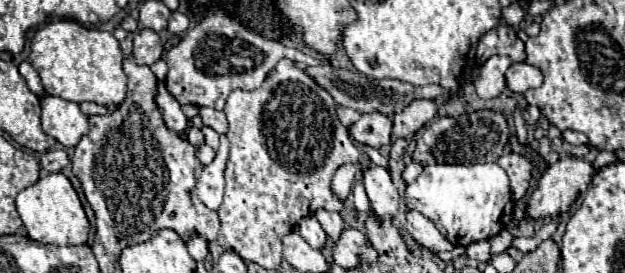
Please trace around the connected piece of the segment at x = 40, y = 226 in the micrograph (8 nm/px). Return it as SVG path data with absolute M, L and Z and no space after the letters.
M59 172L49 174L39 182L35 182L33 186L21 190L17 194L17 212L23 220L27 236L35 242L55 244L55 246L79 246L87 242L89 220L85 216L85 210L71 182Z

